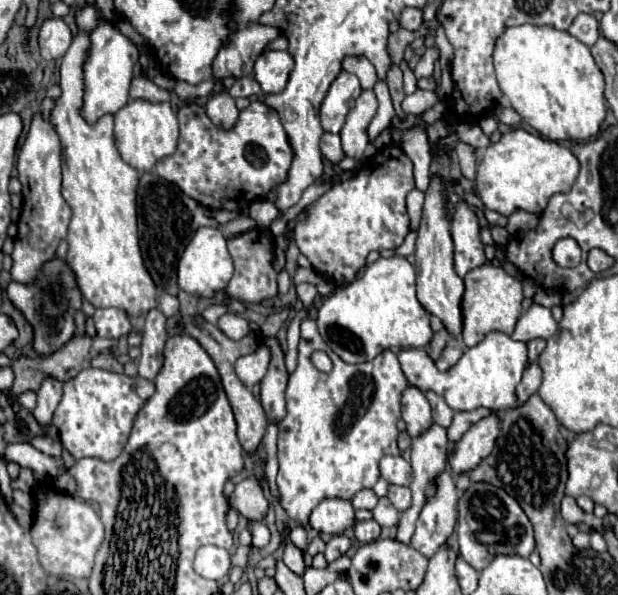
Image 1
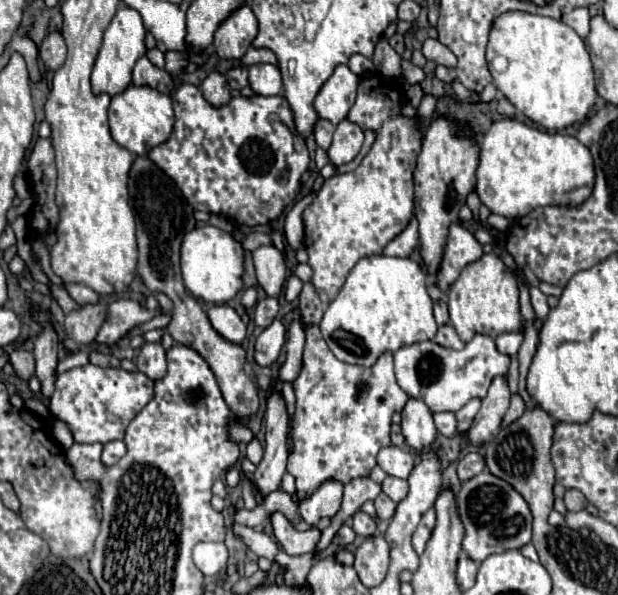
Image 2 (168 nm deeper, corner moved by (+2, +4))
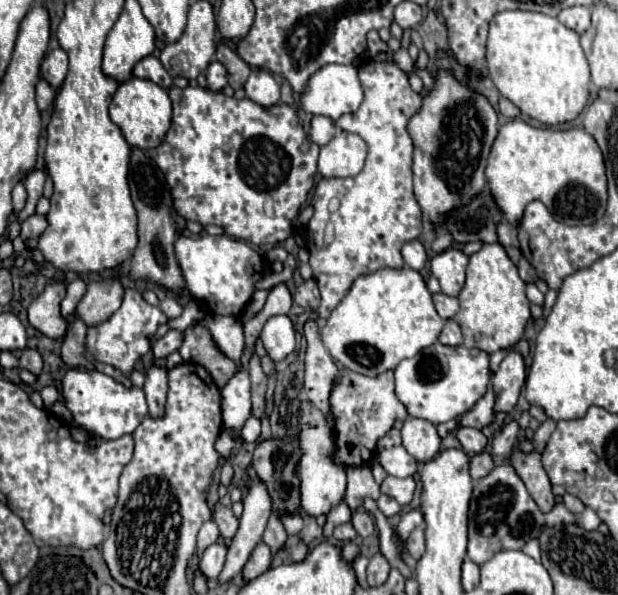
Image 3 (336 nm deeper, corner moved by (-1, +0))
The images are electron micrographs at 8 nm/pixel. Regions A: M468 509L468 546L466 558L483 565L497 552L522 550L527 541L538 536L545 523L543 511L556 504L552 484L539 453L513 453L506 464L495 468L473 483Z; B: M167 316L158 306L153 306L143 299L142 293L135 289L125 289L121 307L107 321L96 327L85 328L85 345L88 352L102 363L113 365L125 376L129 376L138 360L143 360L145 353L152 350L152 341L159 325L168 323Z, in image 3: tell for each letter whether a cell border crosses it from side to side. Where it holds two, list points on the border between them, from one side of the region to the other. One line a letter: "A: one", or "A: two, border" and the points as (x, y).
A: two, border (506, 463), (514, 470), (532, 500), (542, 511)
B: one

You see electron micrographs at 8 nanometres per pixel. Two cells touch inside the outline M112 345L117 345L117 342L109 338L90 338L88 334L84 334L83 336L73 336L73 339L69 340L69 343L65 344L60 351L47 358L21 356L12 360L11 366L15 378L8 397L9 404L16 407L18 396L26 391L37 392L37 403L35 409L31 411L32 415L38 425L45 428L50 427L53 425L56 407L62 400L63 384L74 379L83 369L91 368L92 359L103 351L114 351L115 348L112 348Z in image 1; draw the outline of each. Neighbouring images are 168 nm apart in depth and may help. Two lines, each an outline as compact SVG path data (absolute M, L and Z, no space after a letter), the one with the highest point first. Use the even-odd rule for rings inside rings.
M84 334L83 336L73 336L73 339L69 340L69 343L65 344L60 351L47 358L21 356L12 360L11 366L15 378L8 397L9 404L16 407L18 396L26 391L38 392L41 383L44 383L46 379L60 380L63 384L74 379L83 369L91 368L91 361L94 357L103 351L114 351L115 348L112 348L112 345L117 345L117 342L109 338L90 338L88 334Z
M46 379L37 392L36 407L32 412L38 425L48 428L53 425L53 415L62 400L63 383L56 379Z

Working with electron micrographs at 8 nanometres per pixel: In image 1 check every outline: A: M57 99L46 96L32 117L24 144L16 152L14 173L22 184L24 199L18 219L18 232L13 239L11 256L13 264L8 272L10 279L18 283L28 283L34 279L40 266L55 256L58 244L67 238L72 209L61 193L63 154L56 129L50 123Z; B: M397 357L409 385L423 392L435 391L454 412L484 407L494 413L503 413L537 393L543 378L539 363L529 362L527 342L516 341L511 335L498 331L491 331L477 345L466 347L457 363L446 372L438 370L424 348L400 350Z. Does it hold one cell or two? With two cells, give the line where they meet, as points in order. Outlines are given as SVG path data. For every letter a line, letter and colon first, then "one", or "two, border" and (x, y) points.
A: one
B: two, border (529, 362), (522, 371), (520, 380), (515, 387), (518, 404)

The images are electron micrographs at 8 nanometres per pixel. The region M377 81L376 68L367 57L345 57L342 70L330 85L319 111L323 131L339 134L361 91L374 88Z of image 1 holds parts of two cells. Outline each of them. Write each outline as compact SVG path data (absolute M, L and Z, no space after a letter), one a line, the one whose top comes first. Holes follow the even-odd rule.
M362 55L345 57L342 61L342 70L356 75L363 90L374 88L378 81L376 68Z
M341 70L336 80L330 85L326 98L319 111L323 131L339 134L344 126L347 113L361 95L361 85L353 73Z

